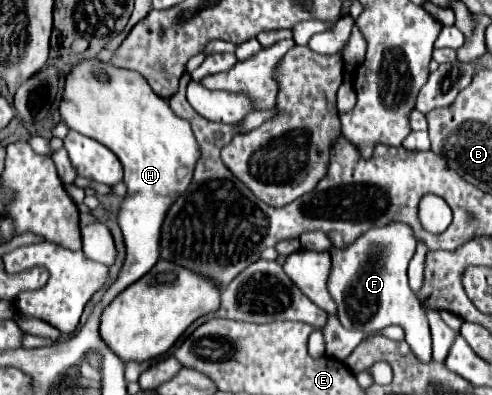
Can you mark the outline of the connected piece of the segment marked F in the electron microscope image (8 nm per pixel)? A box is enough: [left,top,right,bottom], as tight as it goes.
[328,221,432,361]

